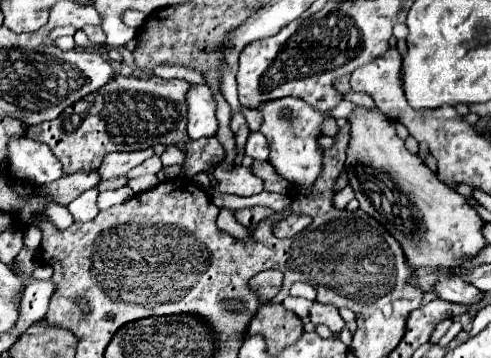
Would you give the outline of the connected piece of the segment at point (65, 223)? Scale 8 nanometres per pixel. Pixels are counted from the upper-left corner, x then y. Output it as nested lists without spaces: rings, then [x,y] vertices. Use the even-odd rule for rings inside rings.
[[[50,203],[48,207],[46,207],[46,217],[58,227],[58,229],[66,229],[66,227],[70,227],[72,225],[72,215],[70,215],[70,211],[66,209],[66,207],[62,207],[62,205],[56,205],[56,203]]]

